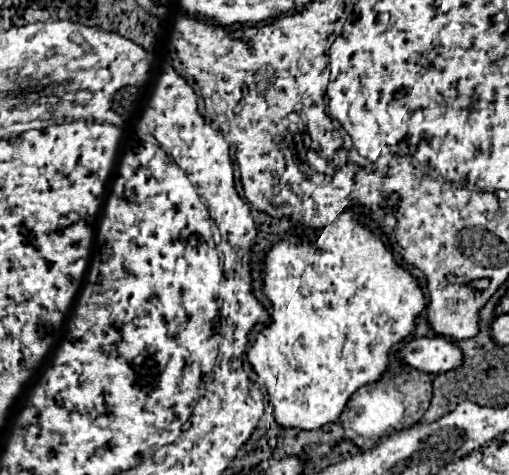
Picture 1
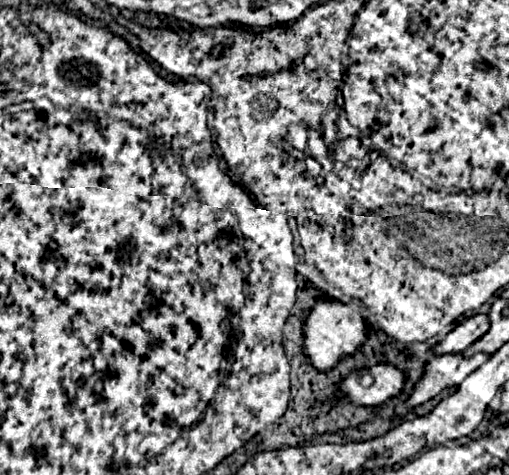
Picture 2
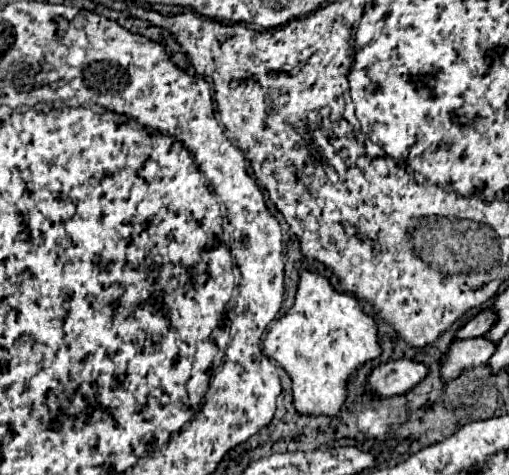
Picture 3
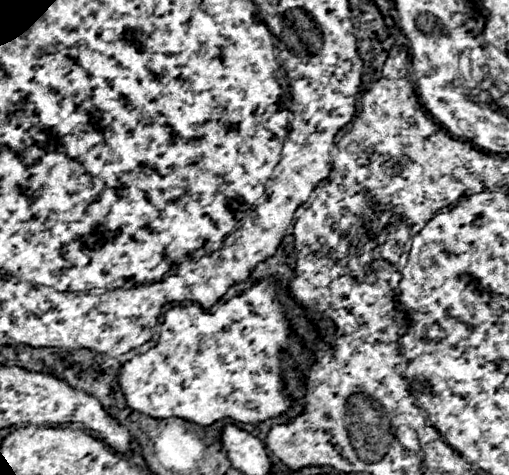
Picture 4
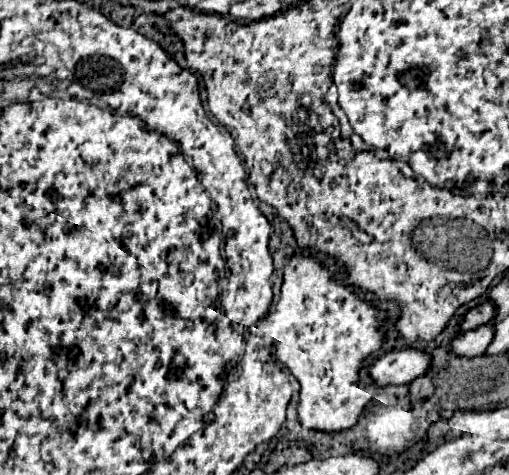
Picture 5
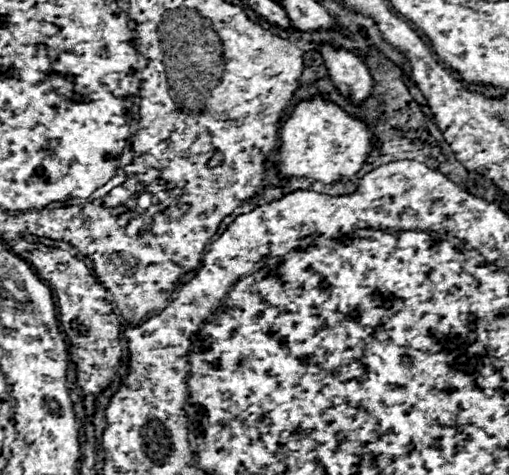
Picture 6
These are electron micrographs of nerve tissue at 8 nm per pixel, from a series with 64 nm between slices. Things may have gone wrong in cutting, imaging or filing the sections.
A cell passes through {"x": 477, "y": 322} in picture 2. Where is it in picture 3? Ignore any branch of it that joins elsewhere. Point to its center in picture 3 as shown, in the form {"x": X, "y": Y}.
{"x": 473, "y": 329}

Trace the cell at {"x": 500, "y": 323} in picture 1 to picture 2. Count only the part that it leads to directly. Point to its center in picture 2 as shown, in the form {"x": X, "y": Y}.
{"x": 442, "y": 372}

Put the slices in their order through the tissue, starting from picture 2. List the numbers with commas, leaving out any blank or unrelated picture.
2, 6, 3, 5, 4, 1

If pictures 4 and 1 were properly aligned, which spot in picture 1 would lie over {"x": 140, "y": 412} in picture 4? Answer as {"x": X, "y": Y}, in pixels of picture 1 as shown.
{"x": 326, "y": 418}

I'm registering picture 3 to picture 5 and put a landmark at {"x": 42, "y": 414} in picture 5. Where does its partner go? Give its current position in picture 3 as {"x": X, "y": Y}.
{"x": 30, "y": 408}

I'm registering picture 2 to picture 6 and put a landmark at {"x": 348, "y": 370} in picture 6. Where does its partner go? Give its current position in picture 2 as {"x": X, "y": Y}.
{"x": 110, "y": 280}

